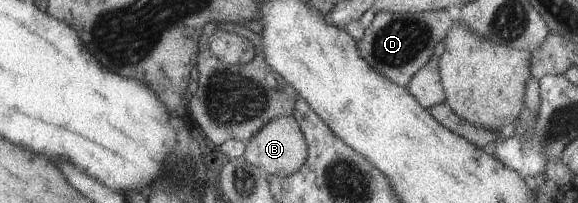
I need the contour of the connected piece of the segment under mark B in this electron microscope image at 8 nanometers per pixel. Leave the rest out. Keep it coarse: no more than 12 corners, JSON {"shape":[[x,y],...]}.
{"shape":[[278,117],[247,143],[267,176],[299,171],[308,149],[297,122]]}

